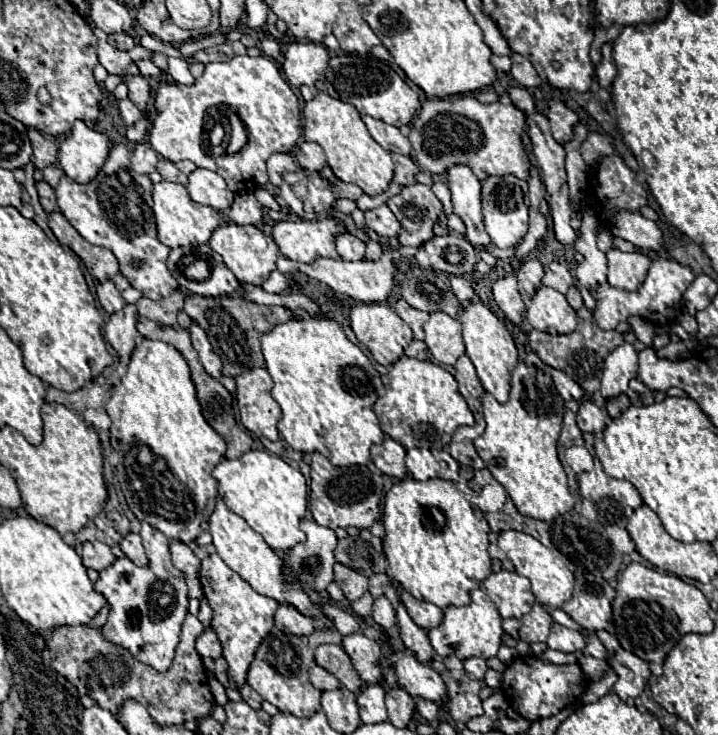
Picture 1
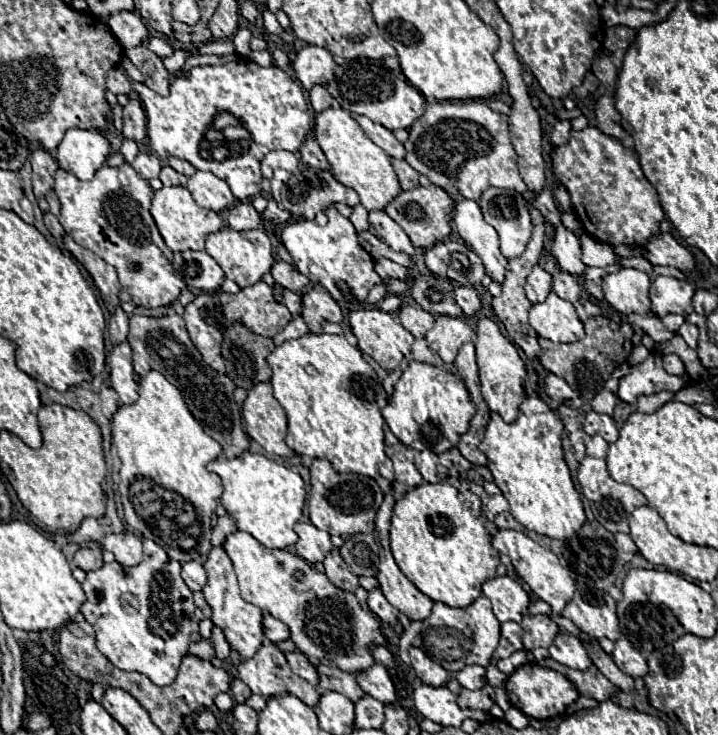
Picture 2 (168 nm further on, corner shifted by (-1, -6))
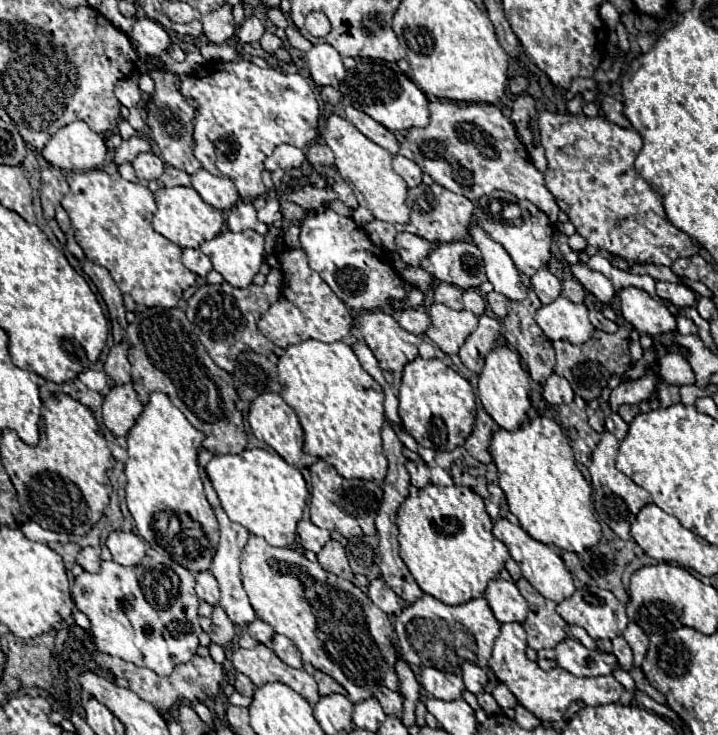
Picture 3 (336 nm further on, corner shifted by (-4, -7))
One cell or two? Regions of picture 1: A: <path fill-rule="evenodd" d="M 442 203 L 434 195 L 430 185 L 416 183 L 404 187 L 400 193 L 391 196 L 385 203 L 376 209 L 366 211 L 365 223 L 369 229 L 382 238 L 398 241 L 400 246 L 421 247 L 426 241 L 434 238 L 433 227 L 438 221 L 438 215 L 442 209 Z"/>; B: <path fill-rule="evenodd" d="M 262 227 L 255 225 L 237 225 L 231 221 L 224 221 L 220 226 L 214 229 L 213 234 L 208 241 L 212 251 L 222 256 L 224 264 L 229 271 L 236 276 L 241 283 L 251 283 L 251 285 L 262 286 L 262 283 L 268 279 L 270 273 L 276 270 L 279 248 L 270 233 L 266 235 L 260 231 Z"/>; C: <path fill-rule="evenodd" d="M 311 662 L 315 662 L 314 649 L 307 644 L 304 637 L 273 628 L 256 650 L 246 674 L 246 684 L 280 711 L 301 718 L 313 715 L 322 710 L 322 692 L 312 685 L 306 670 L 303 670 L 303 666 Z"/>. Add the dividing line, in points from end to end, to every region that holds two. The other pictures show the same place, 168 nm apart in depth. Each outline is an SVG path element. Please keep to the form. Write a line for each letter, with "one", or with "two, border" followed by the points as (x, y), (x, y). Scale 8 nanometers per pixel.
A: two, border (385, 203), (401, 227), (396, 239)
B: one
C: one

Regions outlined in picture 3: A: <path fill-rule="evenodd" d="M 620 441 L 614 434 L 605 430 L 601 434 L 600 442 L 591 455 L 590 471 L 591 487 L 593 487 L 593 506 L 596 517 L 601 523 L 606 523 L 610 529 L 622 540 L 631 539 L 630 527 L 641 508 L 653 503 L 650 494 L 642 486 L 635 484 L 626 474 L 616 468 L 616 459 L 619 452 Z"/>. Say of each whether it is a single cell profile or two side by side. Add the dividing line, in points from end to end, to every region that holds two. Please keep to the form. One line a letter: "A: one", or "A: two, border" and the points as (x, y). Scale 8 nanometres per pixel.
A: one

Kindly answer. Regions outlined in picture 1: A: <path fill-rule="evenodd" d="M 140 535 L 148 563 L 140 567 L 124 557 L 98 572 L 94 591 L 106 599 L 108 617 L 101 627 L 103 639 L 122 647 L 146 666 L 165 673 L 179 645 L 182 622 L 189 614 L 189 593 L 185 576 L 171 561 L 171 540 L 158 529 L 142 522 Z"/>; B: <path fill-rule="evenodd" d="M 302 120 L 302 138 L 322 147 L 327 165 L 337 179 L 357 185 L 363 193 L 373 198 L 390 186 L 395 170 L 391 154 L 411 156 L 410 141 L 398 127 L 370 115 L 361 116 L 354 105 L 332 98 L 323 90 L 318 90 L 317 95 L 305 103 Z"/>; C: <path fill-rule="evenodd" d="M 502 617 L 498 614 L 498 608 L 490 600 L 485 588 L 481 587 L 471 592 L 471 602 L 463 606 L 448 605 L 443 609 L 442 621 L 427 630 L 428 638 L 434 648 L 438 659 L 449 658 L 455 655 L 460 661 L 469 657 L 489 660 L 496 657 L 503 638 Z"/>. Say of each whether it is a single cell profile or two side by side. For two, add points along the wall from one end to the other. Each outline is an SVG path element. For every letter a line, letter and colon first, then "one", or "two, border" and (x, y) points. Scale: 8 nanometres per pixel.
A: one
B: two, border (361, 116), (361, 120), (369, 135), (391, 153)
C: one

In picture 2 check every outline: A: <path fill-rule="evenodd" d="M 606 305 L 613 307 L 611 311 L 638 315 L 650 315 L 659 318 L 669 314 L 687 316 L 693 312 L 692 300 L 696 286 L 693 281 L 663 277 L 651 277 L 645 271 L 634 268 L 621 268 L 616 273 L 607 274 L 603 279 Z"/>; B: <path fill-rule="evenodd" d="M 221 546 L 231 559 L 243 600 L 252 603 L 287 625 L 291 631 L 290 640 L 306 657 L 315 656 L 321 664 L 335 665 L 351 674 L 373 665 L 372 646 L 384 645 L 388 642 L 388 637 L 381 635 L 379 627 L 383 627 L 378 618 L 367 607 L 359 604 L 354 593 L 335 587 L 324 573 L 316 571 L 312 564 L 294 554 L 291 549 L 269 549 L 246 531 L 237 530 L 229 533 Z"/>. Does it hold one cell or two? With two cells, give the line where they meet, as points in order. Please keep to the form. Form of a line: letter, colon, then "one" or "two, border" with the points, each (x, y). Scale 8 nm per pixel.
A: two, border (652, 277), (648, 289), (648, 299), (649, 308), (654, 315)
B: one

